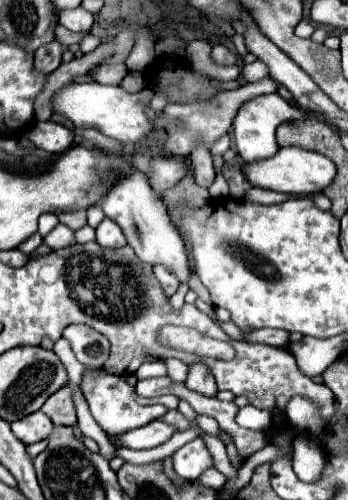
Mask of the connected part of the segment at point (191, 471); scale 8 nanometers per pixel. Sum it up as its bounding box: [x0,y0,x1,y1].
[174,437,214,481]

